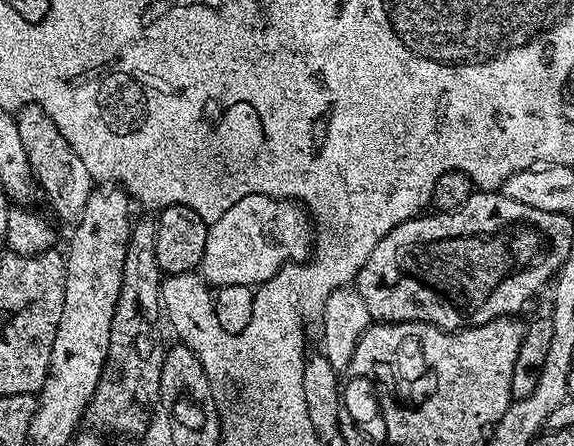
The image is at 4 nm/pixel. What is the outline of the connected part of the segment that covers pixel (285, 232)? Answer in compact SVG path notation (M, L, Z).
M261 193L246 195L246 199L238 199L238 203L230 207L230 211L209 224L206 249L200 260L198 273L212 287L259 287L272 278L282 266L303 258L307 245L309 248L310 217L297 202L267 197Z

